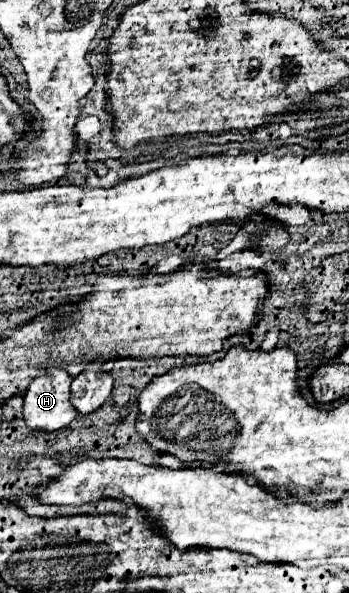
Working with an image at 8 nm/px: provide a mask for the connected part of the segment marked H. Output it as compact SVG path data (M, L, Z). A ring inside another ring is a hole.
M50 367L26 389L24 395L24 419L30 429L56 431L68 427L76 417L76 409L70 405L72 377L60 369Z

